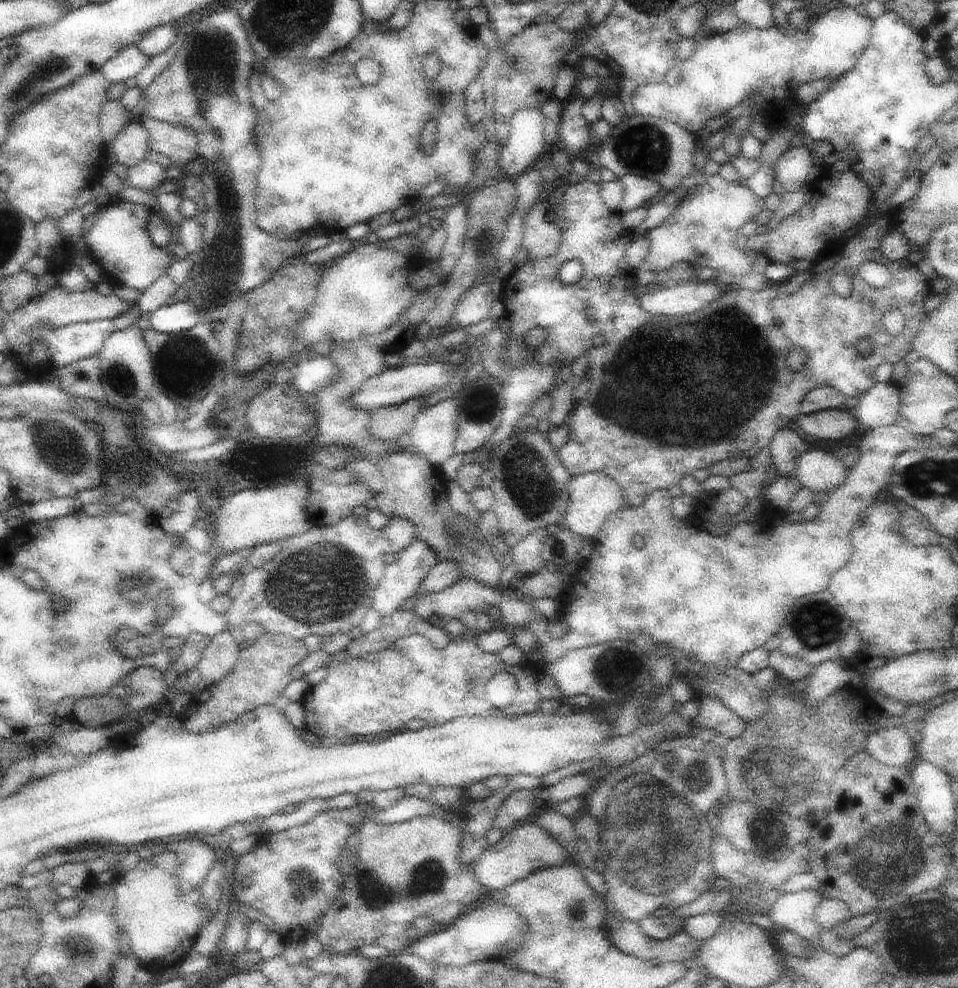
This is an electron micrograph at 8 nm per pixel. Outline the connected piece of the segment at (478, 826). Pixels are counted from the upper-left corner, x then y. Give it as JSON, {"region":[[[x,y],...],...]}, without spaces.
{"region":[[[519,774],[519,776],[511,776],[511,778],[507,778],[507,786],[503,788],[503,790],[497,790],[497,792],[491,792],[489,794],[489,798],[483,802],[483,814],[485,816],[479,816],[479,804],[473,804],[467,812],[469,812],[469,822],[473,822],[473,824],[467,824],[467,832],[473,836],[473,838],[477,838],[477,840],[483,840],[485,838],[485,834],[487,834],[487,828],[493,828],[491,826],[491,820],[495,820],[493,818],[493,814],[495,814],[495,810],[501,806],[501,802],[513,792],[513,790],[519,790],[519,788],[523,788],[523,790],[531,790],[531,792],[541,792],[541,788],[543,788],[543,782],[541,782],[541,778],[539,776],[527,776],[527,774]]]}

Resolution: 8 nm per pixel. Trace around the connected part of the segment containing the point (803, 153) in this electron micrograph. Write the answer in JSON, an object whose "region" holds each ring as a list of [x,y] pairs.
{"region":[[[789,148],[779,156],[775,164],[775,178],[787,192],[797,192],[803,184],[807,184],[807,172],[813,168],[811,148]]]}

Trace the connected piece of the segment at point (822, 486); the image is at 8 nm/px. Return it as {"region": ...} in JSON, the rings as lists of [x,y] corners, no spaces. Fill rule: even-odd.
{"region":[[[813,450],[797,458],[795,478],[801,480],[801,486],[817,492],[835,492],[843,488],[849,480],[851,466],[845,466],[835,454],[825,450]]]}

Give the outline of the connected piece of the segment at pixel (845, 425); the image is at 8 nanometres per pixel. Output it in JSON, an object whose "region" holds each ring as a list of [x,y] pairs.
{"region":[[[821,410],[813,414],[801,414],[795,428],[819,438],[819,440],[843,440],[851,432],[857,432],[857,418],[851,410]]]}

